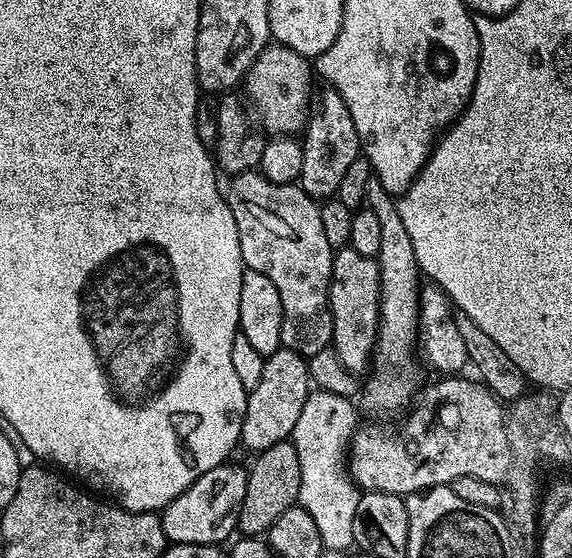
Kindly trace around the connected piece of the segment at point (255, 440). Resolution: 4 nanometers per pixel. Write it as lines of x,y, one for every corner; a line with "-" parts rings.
280,349
276,353
265,356
264,377
256,389
252,389
246,396
246,412
242,418
241,446
247,447
250,453
257,453
268,449
277,443
287,442
294,434
296,417
300,417
300,409
304,409
304,401
312,390
307,360
294,351

